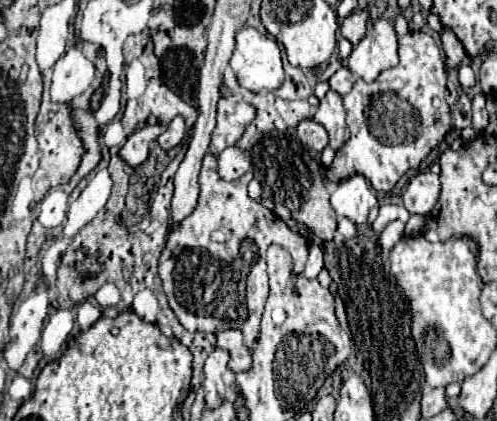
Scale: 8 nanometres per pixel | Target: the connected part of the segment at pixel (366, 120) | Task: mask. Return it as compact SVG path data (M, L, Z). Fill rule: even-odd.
M421 30L399 36L399 64L381 72L373 82L359 78L353 90L343 96L351 138L337 150L333 164L327 168L327 178L339 182L361 174L375 190L391 192L397 180L409 170L419 168L451 130L445 84L445 56L441 56L441 46L435 38ZM435 112L441 114L439 124L433 120Z

